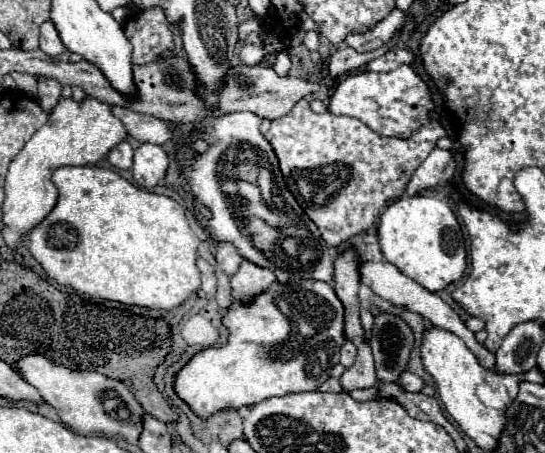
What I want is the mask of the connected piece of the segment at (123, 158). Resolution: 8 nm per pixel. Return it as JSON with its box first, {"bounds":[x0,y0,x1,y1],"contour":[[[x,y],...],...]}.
{"bounds":[107,141,133,169],"contour":[[[121,141],[119,145],[115,145],[109,151],[107,159],[117,169],[131,169],[131,165],[133,165],[133,147],[127,141]]]}

